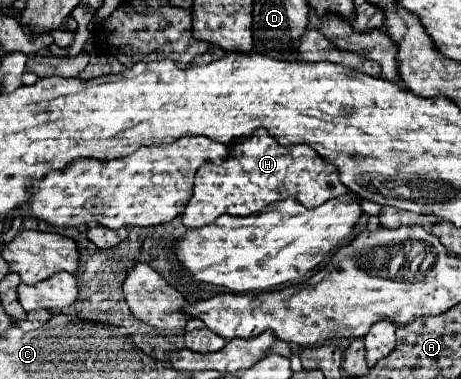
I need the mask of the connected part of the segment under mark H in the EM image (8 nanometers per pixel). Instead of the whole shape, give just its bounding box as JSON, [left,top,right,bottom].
[182,128,350,228]

